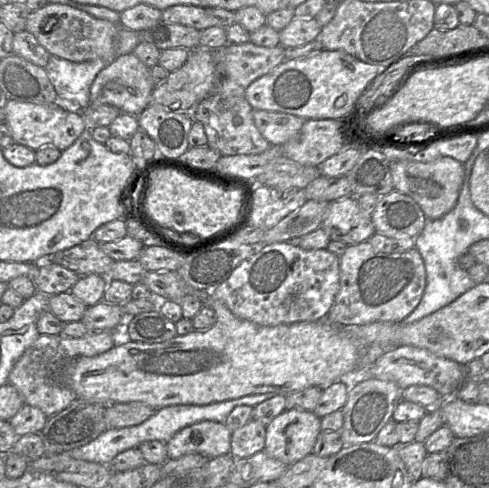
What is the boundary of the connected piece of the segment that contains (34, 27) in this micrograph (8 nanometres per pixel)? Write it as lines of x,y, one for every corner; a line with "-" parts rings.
47,3
44,7
29,13
25,29
32,33
50,55
73,62
96,59
112,61
114,41
120,29
119,23
96,18
86,11
61,3

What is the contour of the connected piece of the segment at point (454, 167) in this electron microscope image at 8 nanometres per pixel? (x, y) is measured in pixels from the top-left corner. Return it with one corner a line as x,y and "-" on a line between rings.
441,157
431,162
392,161
389,163
389,168
394,190
413,198
427,220
442,218
456,205
465,176
463,163
451,157

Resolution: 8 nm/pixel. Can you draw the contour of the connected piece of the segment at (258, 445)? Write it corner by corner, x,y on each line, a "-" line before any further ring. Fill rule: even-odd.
251,419
244,426
231,432
230,453
235,459
250,457
265,446
265,426

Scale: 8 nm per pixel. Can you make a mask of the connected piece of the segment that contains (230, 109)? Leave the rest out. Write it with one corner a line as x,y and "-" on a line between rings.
211,93
192,110
194,121
202,123
207,145
221,156
260,154
271,145
262,136
253,119
253,108
244,96

